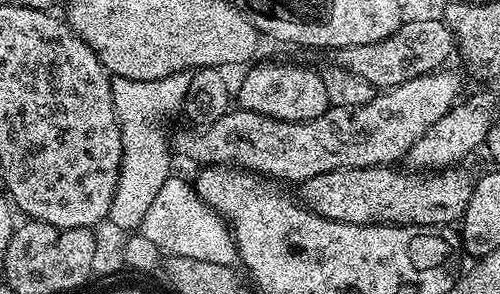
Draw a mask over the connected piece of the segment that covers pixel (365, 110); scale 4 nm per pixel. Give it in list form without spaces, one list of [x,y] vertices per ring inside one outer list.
[[[441,68],[431,74],[423,74],[417,78],[406,80],[402,84],[398,84],[397,86],[385,89],[383,92],[377,93],[369,100],[369,102],[362,104],[361,106],[332,106],[325,114],[318,116],[309,122],[274,120],[270,116],[262,116],[258,112],[232,108],[219,116],[213,117],[207,124],[200,124],[200,127],[198,127],[197,130],[180,130],[173,136],[173,138],[171,135],[170,146],[176,154],[177,152],[180,153],[186,161],[197,162],[197,167],[200,168],[206,166],[231,166],[233,168],[251,170],[257,174],[263,174],[273,180],[279,180],[281,183],[293,182],[293,184],[305,182],[314,176],[322,176],[322,172],[334,172],[338,168],[362,168],[363,166],[387,166],[389,164],[396,164],[399,163],[396,162],[399,158],[403,159],[408,155],[410,148],[414,148],[414,144],[418,144],[418,140],[422,140],[422,136],[426,136],[426,132],[436,121],[442,120],[442,116],[446,116],[446,112],[457,105],[458,99],[461,97],[460,78],[454,71],[448,69],[449,68]]]

